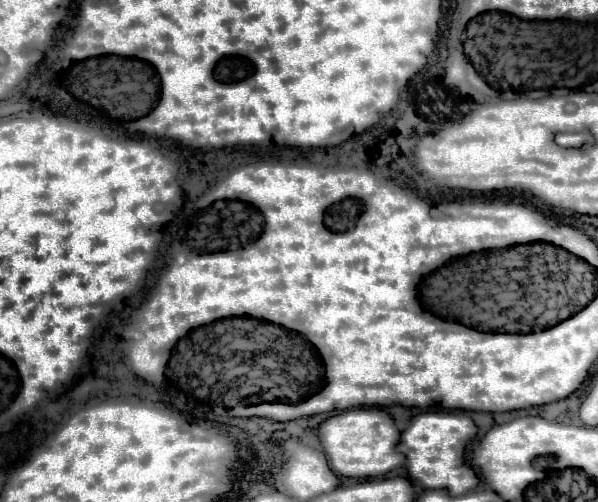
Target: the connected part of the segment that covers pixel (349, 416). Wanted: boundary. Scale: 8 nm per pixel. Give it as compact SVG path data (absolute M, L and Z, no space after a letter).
M355 408L343 414L331 416L319 424L317 436L327 456L329 468L339 476L349 478L373 478L387 474L389 470L403 464L403 456L395 450L399 442L399 430L395 422L383 410Z

